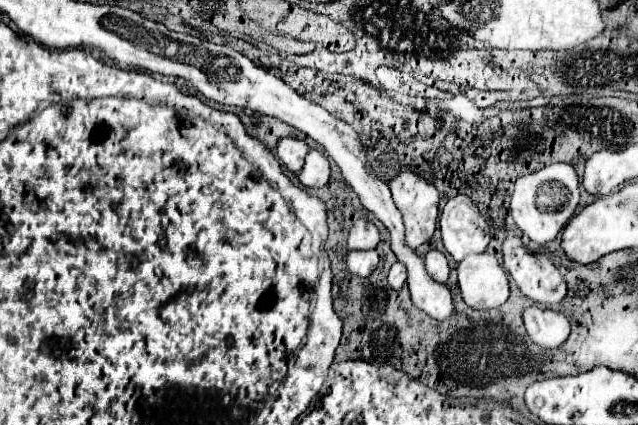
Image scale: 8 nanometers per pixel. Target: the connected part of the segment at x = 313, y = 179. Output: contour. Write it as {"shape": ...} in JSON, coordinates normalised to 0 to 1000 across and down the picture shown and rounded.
{"shape":[[[487,353],[478,372],[478,391],[469,405],[469,428],[481,442],[503,442],[516,428],[516,376],[509,372],[506,358],[500,353]]]}

